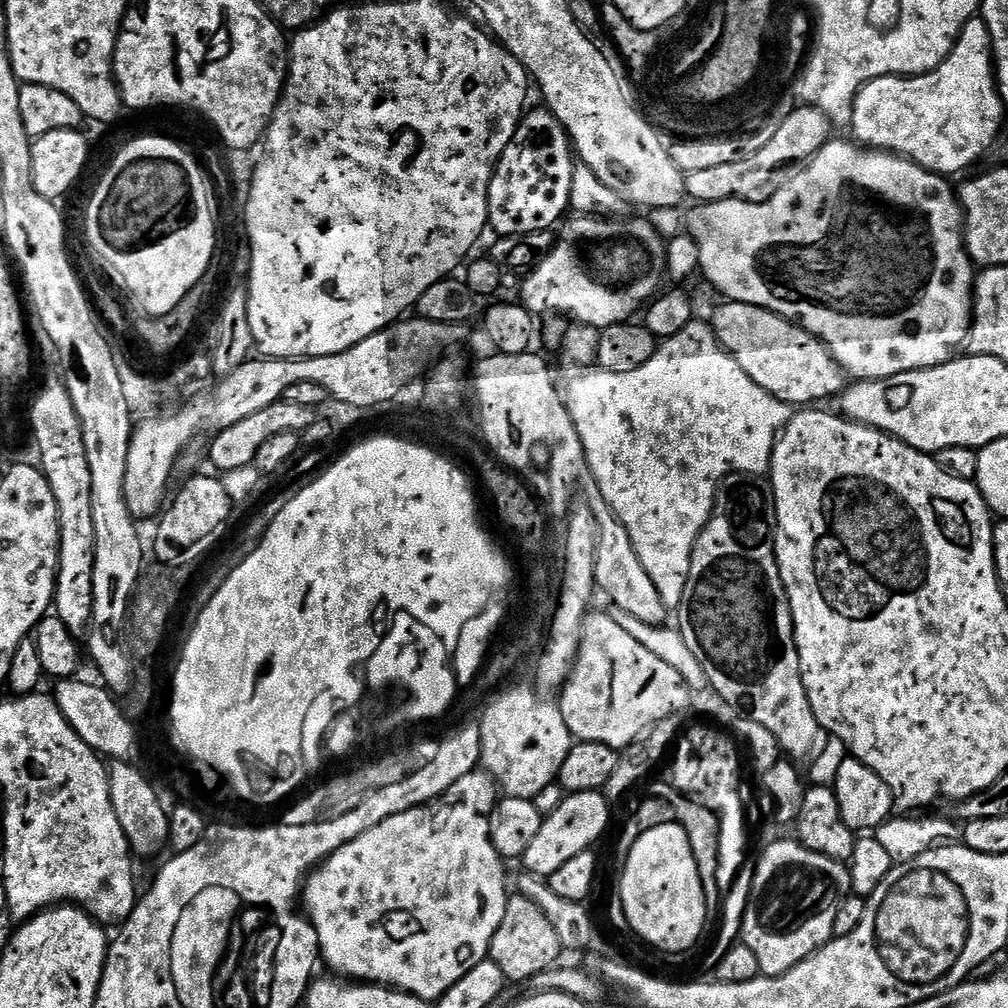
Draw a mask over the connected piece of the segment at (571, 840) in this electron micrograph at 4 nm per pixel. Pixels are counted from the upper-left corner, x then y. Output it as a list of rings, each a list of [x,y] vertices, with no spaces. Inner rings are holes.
[[[603,791],[599,792],[574,792],[565,795],[561,804],[552,813],[545,815],[542,822],[542,830],[530,842],[526,854],[522,858],[527,871],[537,878],[547,878],[554,874],[570,858],[577,854],[589,851],[604,836],[608,828],[608,808],[610,801],[604,796]]]

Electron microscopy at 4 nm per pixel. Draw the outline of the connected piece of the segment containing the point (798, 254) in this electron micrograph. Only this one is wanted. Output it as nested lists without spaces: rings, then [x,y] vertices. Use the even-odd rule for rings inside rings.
[[[829,139],[817,156],[799,170],[793,171],[773,191],[769,200],[751,204],[748,200],[723,200],[700,204],[688,220],[687,231],[700,248],[699,271],[724,295],[725,301],[737,300],[778,314],[783,320],[797,324],[811,336],[816,336],[836,359],[836,365],[853,381],[885,380],[894,374],[906,374],[919,368],[933,368],[957,355],[956,344],[963,345],[972,328],[972,289],[974,265],[964,247],[964,222],[957,193],[949,181],[937,172],[918,166],[906,156],[882,152],[844,140]]]

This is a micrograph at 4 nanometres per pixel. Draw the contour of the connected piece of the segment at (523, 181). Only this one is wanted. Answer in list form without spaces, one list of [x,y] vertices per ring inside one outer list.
[[[539,107],[533,112],[531,109],[521,120],[510,146],[506,146],[502,158],[492,170],[488,191],[488,228],[496,231],[497,237],[525,236],[555,229],[565,219],[564,211],[567,213],[570,208],[570,182],[574,182],[577,166],[572,140],[553,112],[549,112],[547,107]]]

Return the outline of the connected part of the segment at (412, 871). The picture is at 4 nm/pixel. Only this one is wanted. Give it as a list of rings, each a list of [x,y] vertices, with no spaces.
[[[483,770],[471,772],[466,774],[466,778],[458,778],[458,782],[454,782],[454,786],[450,786],[450,790],[446,790],[446,794],[442,794],[437,800],[420,808],[411,808],[402,814],[394,814],[394,818],[386,818],[386,822],[378,822],[378,826],[366,830],[366,834],[354,838],[354,842],[342,846],[342,850],[313,868],[302,885],[302,908],[318,934],[323,963],[328,963],[337,972],[333,972],[337,977],[378,984],[385,988],[394,988],[398,992],[411,992],[420,1000],[435,1002],[442,994],[446,994],[446,990],[450,990],[450,986],[454,986],[454,982],[462,982],[462,978],[466,978],[466,974],[470,974],[470,970],[474,970],[478,962],[489,959],[492,939],[494,934],[498,934],[498,926],[502,926],[502,917],[506,914],[510,895],[508,876],[504,873],[506,861],[498,854],[492,841],[492,811],[497,803],[496,781]]]

